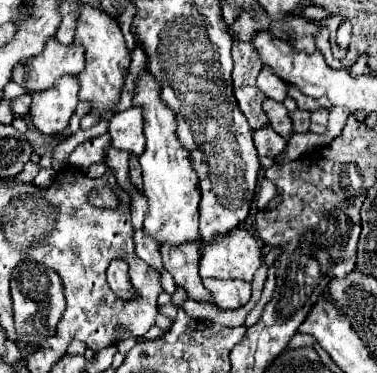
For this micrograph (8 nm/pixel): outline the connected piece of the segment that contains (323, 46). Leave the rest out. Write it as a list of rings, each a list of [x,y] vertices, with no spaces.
[[[320,30],[315,34],[315,38],[317,40],[317,49],[320,51],[325,61],[335,69],[342,69],[340,60],[337,60],[333,57],[330,45],[330,33],[329,30]]]

